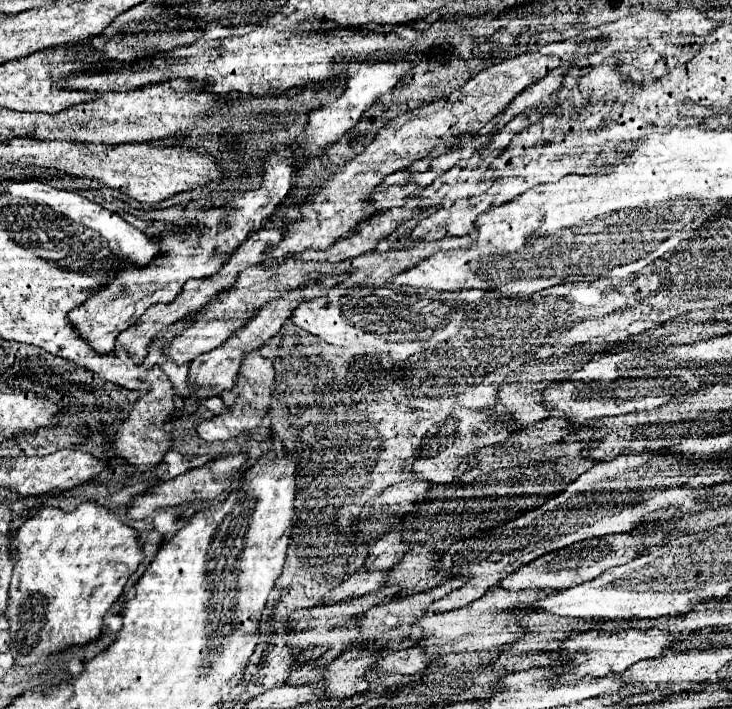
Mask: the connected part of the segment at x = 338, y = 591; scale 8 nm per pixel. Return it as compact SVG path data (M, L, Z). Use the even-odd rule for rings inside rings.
M359 569L355 575L351 575L343 585L335 587L327 599L325 605L331 605L335 601L351 601L355 597L367 595L383 587L387 581L387 571L369 571L369 569Z

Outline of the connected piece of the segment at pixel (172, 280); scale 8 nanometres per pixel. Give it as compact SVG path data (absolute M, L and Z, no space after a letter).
M275 149L275 153L271 153L267 159L265 159L265 175L261 177L261 187L255 189L255 191L247 191L245 195L241 197L235 197L235 199L241 199L241 207L233 207L233 209L201 209L197 213L197 221L199 225L193 227L191 233L177 233L177 235L161 235L159 237L159 245L161 245L161 253L157 259L153 259L147 267L127 267L123 269L121 273L117 273L117 279L113 279L111 285L99 289L97 293L93 293L85 303L83 307L77 307L69 313L69 319L71 323L75 325L75 329L81 333L81 337L85 341L89 341L89 345L93 347L95 351L99 353L111 353L113 347L115 347L115 339L121 331L129 329L131 325L137 323L137 319L155 303L171 303L177 293L183 289L183 285L189 281L189 279L203 279L203 277L209 277L213 275L215 271L221 269L223 263L227 263L227 259L231 257L231 253L251 235L251 231L259 231L261 229L261 223L263 219L271 217L271 213L275 211L275 207L285 199L285 195L289 193L291 189L291 179L293 179L293 169L291 169L291 161L289 161L289 151L285 149Z

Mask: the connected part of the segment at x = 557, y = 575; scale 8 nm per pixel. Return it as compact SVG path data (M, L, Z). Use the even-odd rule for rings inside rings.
M647 529L643 533L641 531L615 533L615 535L603 535L603 537L595 537L595 539L585 539L585 541L573 543L573 545L569 545L565 549L547 553L541 559L535 559L533 563L523 565L521 569L517 569L515 573L505 577L501 581L501 587L503 589L511 589L511 591L523 591L523 589L569 589L569 587L575 587L579 583L595 579L597 575L601 575L609 567L629 563L629 559L635 559L637 555L641 555L649 547L661 545L665 541L665 537L661 533L663 533L663 529Z

